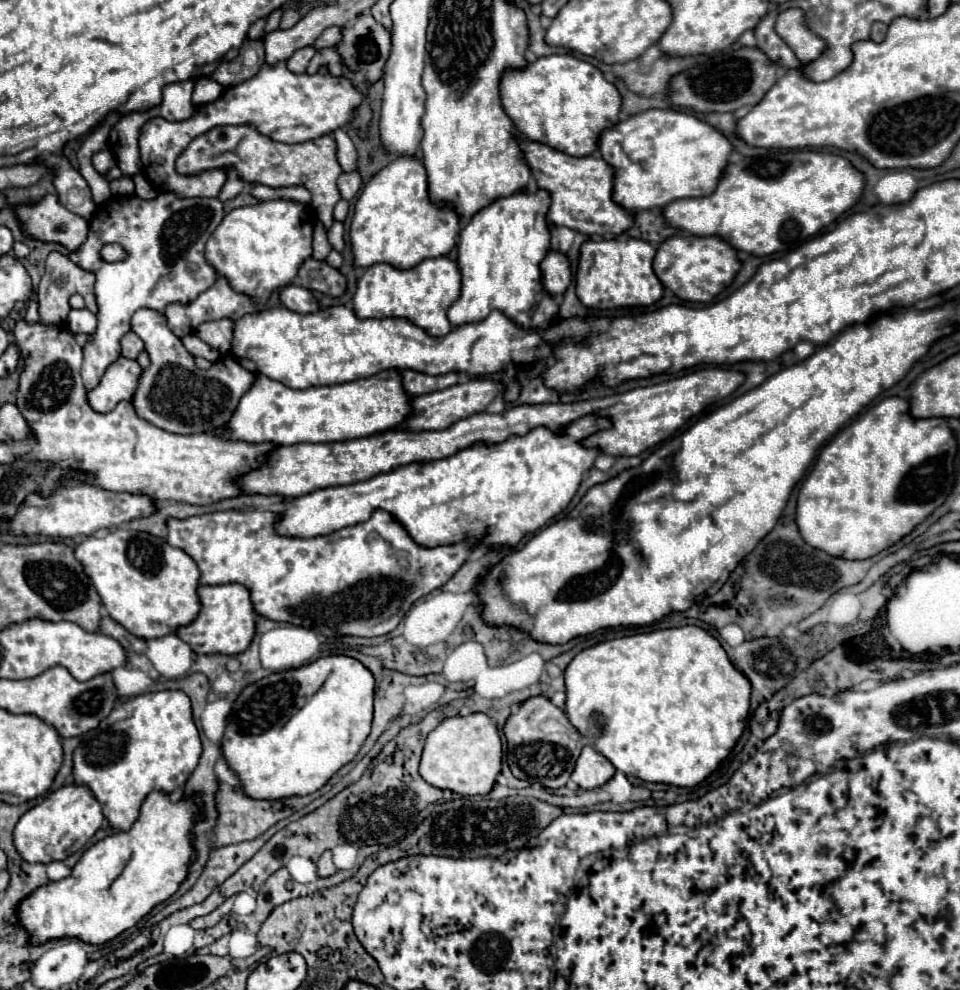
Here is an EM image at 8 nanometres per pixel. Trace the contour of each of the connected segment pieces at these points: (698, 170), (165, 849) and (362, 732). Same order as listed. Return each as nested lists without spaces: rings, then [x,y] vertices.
[[[650,109],[604,129],[598,137],[598,151],[614,167],[614,203],[626,211],[650,211],[676,199],[710,195],[728,163],[732,145],[722,133],[694,115]]]
[[[150,793],[130,831],[98,841],[80,857],[66,879],[38,887],[34,895],[18,903],[18,927],[30,931],[30,943],[64,937],[92,945],[112,941],[176,893],[194,853],[190,827],[196,817],[202,815],[192,799],[170,803],[166,793]]]
[[[330,655],[310,665],[272,673],[252,685],[246,685],[228,717],[222,737],[222,757],[240,779],[242,791],[254,799],[288,799],[318,791],[346,763],[350,763],[370,733],[374,703],[374,677],[356,659]]]

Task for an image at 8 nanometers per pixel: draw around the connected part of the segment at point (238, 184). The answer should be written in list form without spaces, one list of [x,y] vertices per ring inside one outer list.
[[[230,169],[228,171],[228,179],[226,179],[226,183],[224,183],[218,199],[220,201],[228,201],[228,199],[236,197],[242,191],[242,187],[244,187],[244,179],[240,179],[240,175],[234,169]]]

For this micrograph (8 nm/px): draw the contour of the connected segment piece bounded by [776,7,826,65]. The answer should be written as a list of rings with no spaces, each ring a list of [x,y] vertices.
[[[798,7],[786,9],[776,19],[776,33],[788,43],[788,47],[798,57],[800,65],[812,63],[826,51],[826,43],[822,37],[810,31],[806,25],[804,11]]]

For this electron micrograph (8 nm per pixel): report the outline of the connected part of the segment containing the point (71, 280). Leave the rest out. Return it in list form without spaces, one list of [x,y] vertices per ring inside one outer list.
[[[50,253],[46,259],[46,273],[40,279],[40,285],[36,289],[36,297],[38,297],[38,313],[40,313],[40,321],[46,325],[62,325],[66,323],[66,317],[70,313],[70,305],[68,299],[78,293],[84,298],[86,307],[92,313],[96,313],[96,299],[94,299],[94,273],[80,269],[76,263],[72,263],[66,255],[60,253]]]

